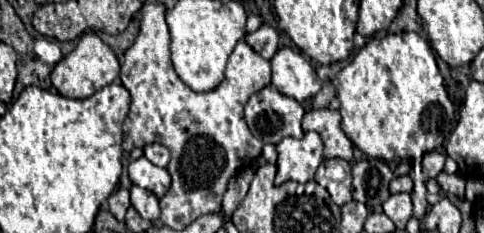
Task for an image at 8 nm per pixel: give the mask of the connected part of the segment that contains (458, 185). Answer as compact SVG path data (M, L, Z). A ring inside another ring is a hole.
M440 173L438 177L438 183L440 183L440 189L446 193L446 195L456 195L460 199L464 199L464 185L466 185L466 179L460 177L460 175L448 175L448 173Z

